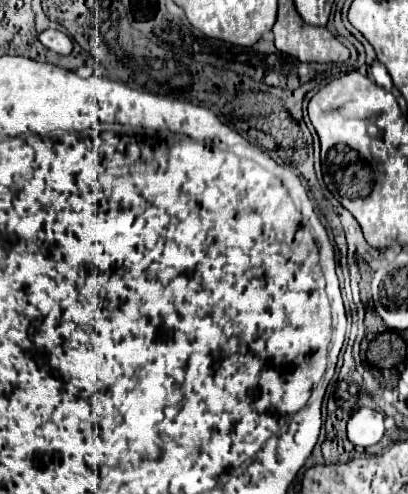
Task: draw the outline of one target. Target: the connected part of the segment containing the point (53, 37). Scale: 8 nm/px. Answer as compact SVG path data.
M44 30L42 34L38 34L38 40L56 54L70 54L72 52L70 38L60 30Z

